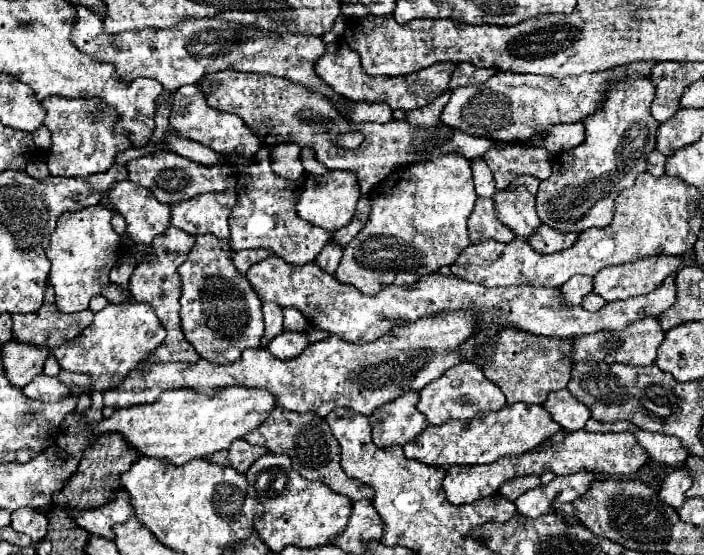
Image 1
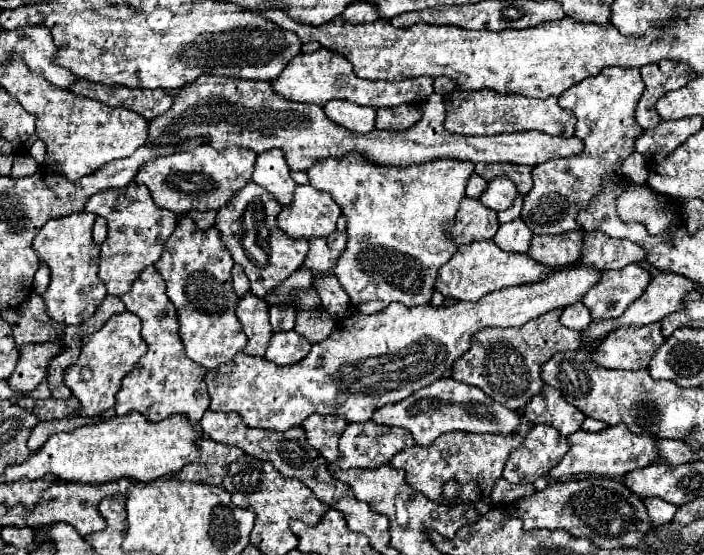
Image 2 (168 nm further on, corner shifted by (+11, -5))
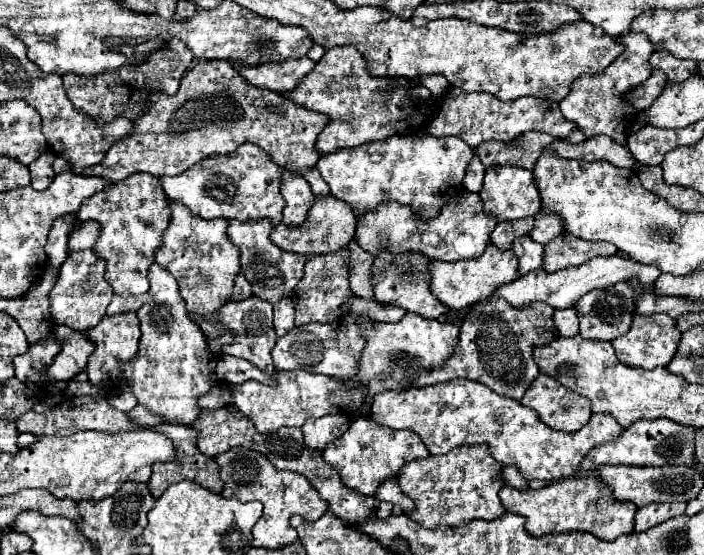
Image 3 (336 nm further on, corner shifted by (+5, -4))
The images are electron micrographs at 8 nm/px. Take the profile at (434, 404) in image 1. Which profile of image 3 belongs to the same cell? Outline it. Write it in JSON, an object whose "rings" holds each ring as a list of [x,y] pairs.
{"rings":[[[451,380],[425,388],[379,392],[373,398],[371,418],[393,430],[407,428],[417,432],[431,454],[447,454],[463,444],[485,444],[499,464],[515,464],[527,480],[539,478],[545,482],[575,476],[591,448],[607,444],[623,432],[609,414],[593,414],[589,424],[579,432],[555,432],[543,424],[533,410],[473,380]]]}

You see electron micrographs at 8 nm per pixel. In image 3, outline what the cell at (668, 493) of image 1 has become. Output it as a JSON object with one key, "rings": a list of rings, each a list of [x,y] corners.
{"rings":[[[673,502],[673,504],[649,504],[645,508],[639,508],[635,514],[635,532],[645,532],[669,518],[675,518],[685,512],[685,504]]]}

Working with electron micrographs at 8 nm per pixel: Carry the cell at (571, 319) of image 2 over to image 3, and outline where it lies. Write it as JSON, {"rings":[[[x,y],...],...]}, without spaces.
{"rings":[[[575,308],[555,310],[553,322],[555,322],[559,336],[577,336],[579,334],[579,318],[577,318]]]}

